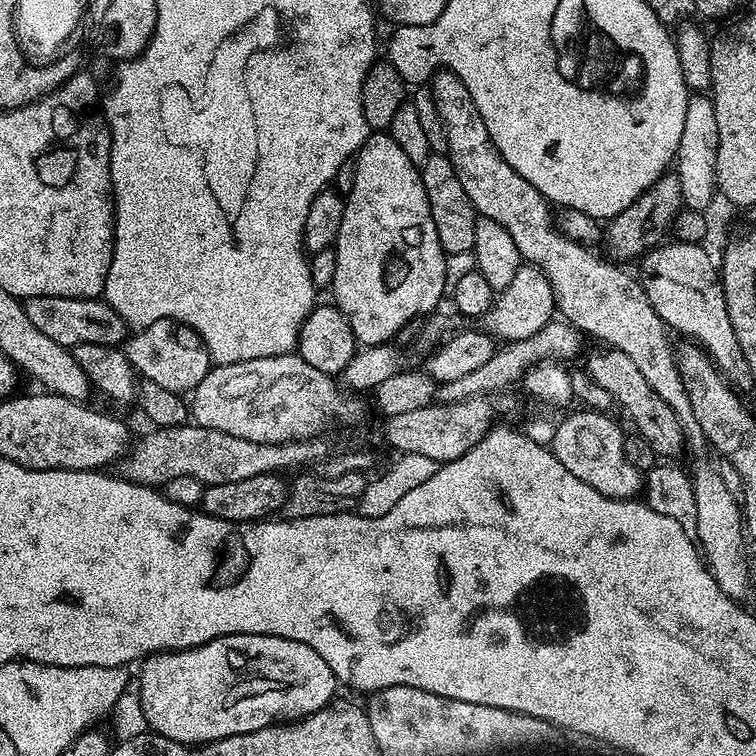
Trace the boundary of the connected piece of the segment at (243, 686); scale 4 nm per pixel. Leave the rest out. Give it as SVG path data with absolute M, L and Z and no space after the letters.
M222 634L218 639L180 652L157 652L145 659L140 668L140 700L149 729L185 746L211 744L227 736L268 728L277 722L303 720L305 716L333 703L338 689L336 675L302 642L281 636Z

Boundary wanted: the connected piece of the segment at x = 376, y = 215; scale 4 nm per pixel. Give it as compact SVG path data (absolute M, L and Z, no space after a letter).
M376 130L371 134L365 135L364 144L360 148L359 152L356 153L355 157L356 162L356 173L354 174L354 190L350 190L346 193L346 199L344 201L344 213L342 214L342 230L338 230L338 238L336 239L336 243L334 245L336 249L336 265L334 266L334 282L332 283L330 289L330 295L333 296L331 299L334 301L335 307L340 309L341 314L346 318L346 322L350 322L350 330L354 330L354 338L356 339L357 345L360 346L371 346L373 344L386 344L389 343L393 338L392 336L396 336L400 331L403 330L404 327L407 326L411 320L416 320L419 316L427 317L429 314L427 312L432 312L436 307L440 304L440 299L445 299L446 296L446 253L442 250L442 242L438 242L438 230L434 230L434 218L430 214L430 202L426 198L426 186L422 186L422 178L420 177L420 169L414 162L410 162L410 158L406 158L405 152L402 151L401 148L398 147L398 142L394 142L394 138L389 136L387 131L384 130Z

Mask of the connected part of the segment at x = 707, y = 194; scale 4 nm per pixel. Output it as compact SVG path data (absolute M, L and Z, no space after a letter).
M692 94L686 102L686 118L682 125L682 139L678 142L678 150L674 161L674 175L678 178L680 198L685 209L704 210L712 199L717 199L716 163L718 162L718 114L711 95Z

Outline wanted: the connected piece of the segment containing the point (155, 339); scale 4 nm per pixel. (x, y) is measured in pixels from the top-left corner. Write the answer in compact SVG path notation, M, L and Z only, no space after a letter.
M159 319L139 329L125 339L122 349L139 377L181 396L196 389L212 367L201 336L189 324L174 319Z

